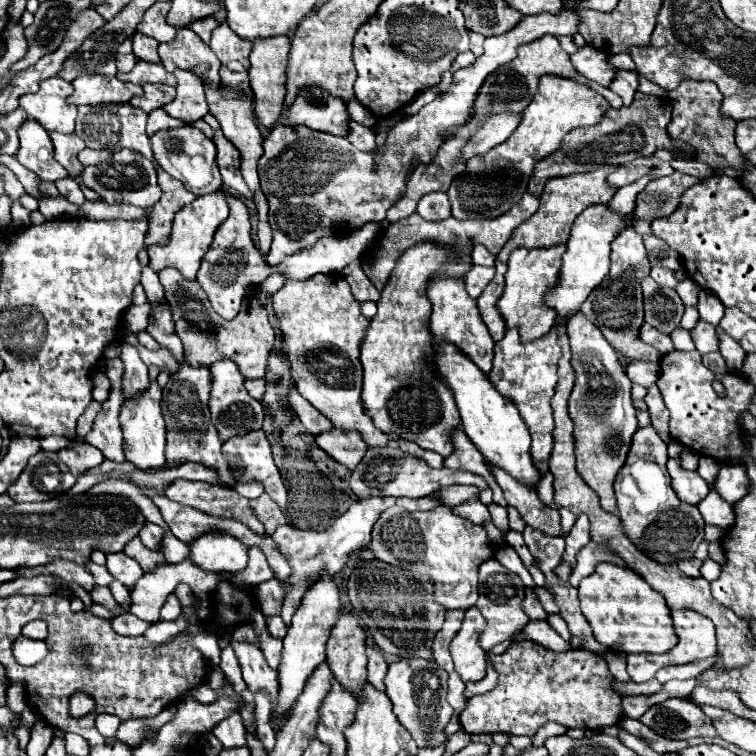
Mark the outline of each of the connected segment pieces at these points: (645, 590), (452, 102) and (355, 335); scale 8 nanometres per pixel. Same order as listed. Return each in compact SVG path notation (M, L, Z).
M600 563L596 571L584 577L578 585L578 599L584 617L588 619L594 639L610 651L618 653L666 653L676 645L672 631L670 609L664 597L654 591L632 569Z
M562 9L560 15L532 15L522 17L522 21L508 33L486 37L484 55L478 57L470 67L454 73L452 85L432 103L424 105L416 115L398 121L388 133L386 153L362 153L346 137L334 137L322 131L312 131L310 127L296 125L284 127L274 125L270 135L264 139L264 155L258 161L258 175L264 195L270 203L270 227L272 227L272 247L266 255L268 265L278 265L296 251L312 247L324 235L334 231L352 231L368 221L384 221L386 211L404 193L404 179L410 169L412 157L428 163L436 153L442 135L456 131L472 111L476 93L490 71L512 61L516 57L518 45L532 43L544 35L568 35L578 33L580 17L570 9Z
M318 273L306 281L296 281L296 279L286 279L286 283L272 293L272 311L276 317L276 323L282 333L282 353L290 363L290 375L294 379L294 387L298 393L308 399L322 415L326 415L334 427L342 429L356 429L360 431L362 439L370 447L384 447L390 439L396 439L402 447L404 453L418 455L424 459L430 467L442 467L442 455L420 449L416 443L402 441L396 435L388 435L378 431L372 425L372 419L364 413L362 401L360 401L360 391L362 391L362 365L360 365L360 339L364 337L364 329L368 327L368 319L360 311L360 301L352 295L350 285L346 279L338 273Z

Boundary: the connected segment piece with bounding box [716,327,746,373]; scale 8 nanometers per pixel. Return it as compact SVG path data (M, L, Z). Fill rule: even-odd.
M716 327L716 335L718 335L718 343L720 343L720 353L726 359L728 371L730 373L740 373L742 371L742 361L746 357L744 349L732 337L728 337L724 331L720 331L720 327Z

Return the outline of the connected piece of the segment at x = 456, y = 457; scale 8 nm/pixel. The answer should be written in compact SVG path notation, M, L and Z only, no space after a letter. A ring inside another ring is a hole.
M456 427L456 429L452 429L450 441L454 445L454 451L452 451L450 457L444 459L444 465L450 467L450 469L464 469L464 471L472 471L476 475L484 475L488 479L488 485L490 485L492 493L494 493L494 503L506 507L508 503L506 503L504 495L502 495L500 487L496 485L494 477L488 473L488 465L486 465L482 453L474 447L474 443L466 437L466 433Z

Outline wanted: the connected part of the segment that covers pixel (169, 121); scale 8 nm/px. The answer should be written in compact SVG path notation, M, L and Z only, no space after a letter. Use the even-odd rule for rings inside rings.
M156 109L148 117L148 135L156 133L160 129L172 129L172 127L182 127L182 125L184 125L184 121L170 117L164 109Z

